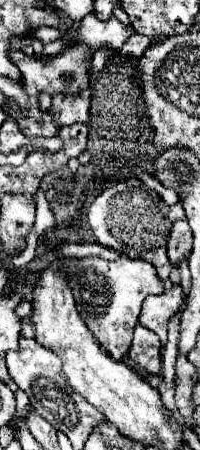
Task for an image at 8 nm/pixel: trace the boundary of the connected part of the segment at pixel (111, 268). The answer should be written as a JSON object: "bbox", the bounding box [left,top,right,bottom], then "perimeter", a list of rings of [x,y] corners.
{"bbox":[65,255,163,359],"perimeter":[[[119,255],[115,261],[105,261],[101,257],[71,259],[65,267],[67,273],[75,273],[73,277],[85,277],[85,273],[93,273],[93,281],[89,281],[89,331],[113,359],[121,359],[129,351],[143,299],[163,291],[163,283],[155,267],[149,261],[131,259],[127,255]]]}

